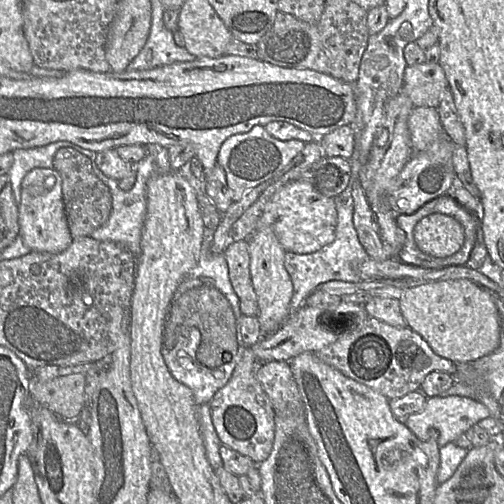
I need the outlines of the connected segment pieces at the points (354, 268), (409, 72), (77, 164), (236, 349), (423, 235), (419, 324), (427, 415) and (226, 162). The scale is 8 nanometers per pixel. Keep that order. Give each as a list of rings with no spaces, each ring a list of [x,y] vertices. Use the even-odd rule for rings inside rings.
[[[347,186],[334,200],[337,209],[337,225],[334,240],[320,250],[312,253],[300,254],[285,251],[284,266],[293,283],[293,296],[290,303],[292,311],[301,307],[305,298],[325,282],[332,280],[344,282],[363,281],[359,276],[359,268],[363,262],[371,258],[359,242],[353,224],[354,204],[350,186]]]
[[[421,63],[407,66],[400,92],[416,107],[437,108],[449,84],[442,66],[437,63]]]
[[[60,148],[53,163],[61,176],[65,214],[71,235],[73,238],[90,236],[110,216],[112,197],[108,186],[97,176],[94,161],[72,148]]]
[[[205,228],[202,255],[175,291],[167,309],[163,330],[164,361],[173,377],[192,390],[197,405],[210,403],[215,394],[228,383],[245,347],[238,330],[242,312],[239,298],[229,279],[227,261],[223,253],[214,254],[210,251],[213,231]]]
[[[441,213],[425,216],[413,230],[416,246],[423,253],[445,258],[456,253],[464,243],[462,224],[455,218]]]
[[[440,281],[407,288],[400,298],[400,310],[408,328],[418,333],[435,354],[455,364],[471,363],[499,346],[502,323],[498,308],[491,293],[474,281]]]
[[[435,396],[427,398],[423,409],[410,415],[405,425],[421,441],[436,442],[439,448],[444,447],[465,433],[471,426],[490,417],[488,408],[476,398],[463,396]]]
[[[256,125],[248,132],[228,137],[220,147],[217,156],[217,164],[220,165],[226,173],[232,201],[240,200],[249,189],[256,187],[279,173],[301,150],[303,150],[305,145],[306,143],[304,141],[298,139],[287,141],[277,139],[270,135],[262,125]]]

